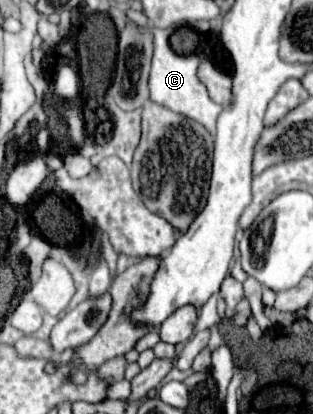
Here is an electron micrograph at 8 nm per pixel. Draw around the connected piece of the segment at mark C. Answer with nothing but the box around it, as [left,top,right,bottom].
[150,28,222,134]

